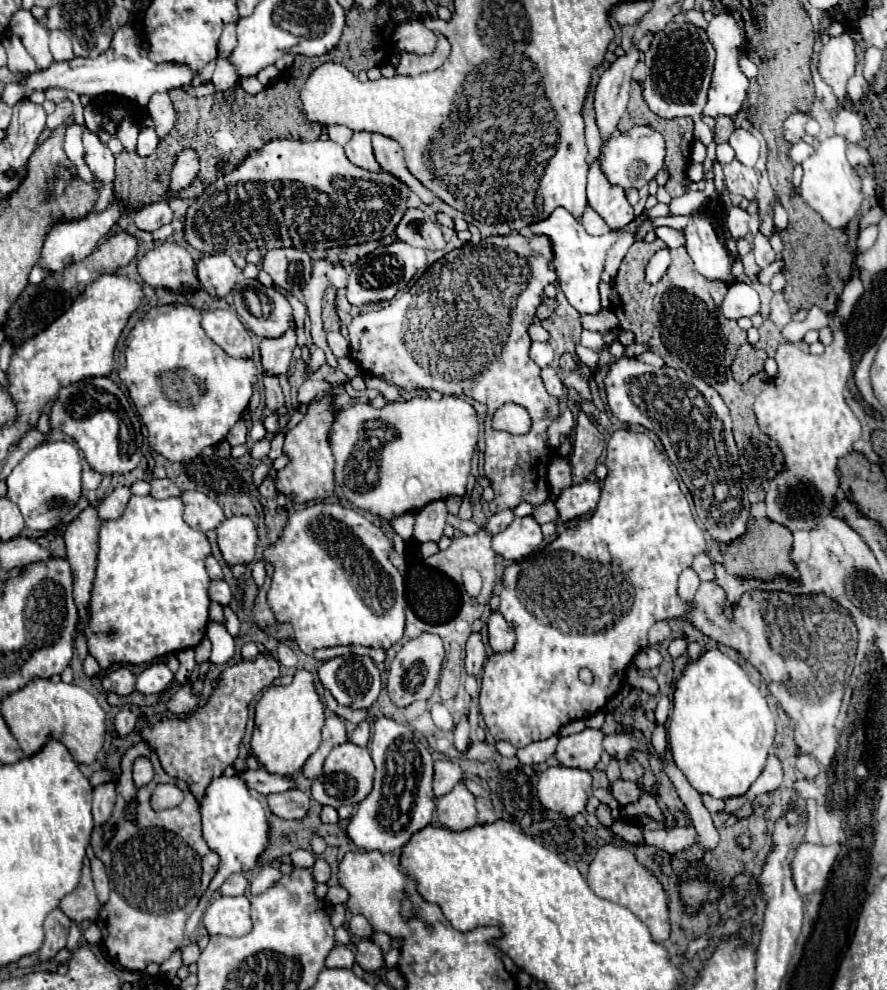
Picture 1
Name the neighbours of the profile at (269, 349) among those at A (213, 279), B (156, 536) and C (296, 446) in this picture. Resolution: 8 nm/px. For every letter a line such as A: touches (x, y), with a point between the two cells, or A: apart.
A: apart
B: apart
C: apart

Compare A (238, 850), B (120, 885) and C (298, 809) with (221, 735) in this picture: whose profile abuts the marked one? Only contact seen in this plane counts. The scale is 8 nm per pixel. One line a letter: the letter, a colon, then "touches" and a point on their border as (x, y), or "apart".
A: touches (207, 785)
B: touches (168, 773)
C: apart

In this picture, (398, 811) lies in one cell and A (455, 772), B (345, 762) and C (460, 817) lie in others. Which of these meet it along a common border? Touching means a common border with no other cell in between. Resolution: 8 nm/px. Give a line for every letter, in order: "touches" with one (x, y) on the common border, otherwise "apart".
A: touches (432, 779)
B: touches (373, 775)
C: touches (434, 811)

